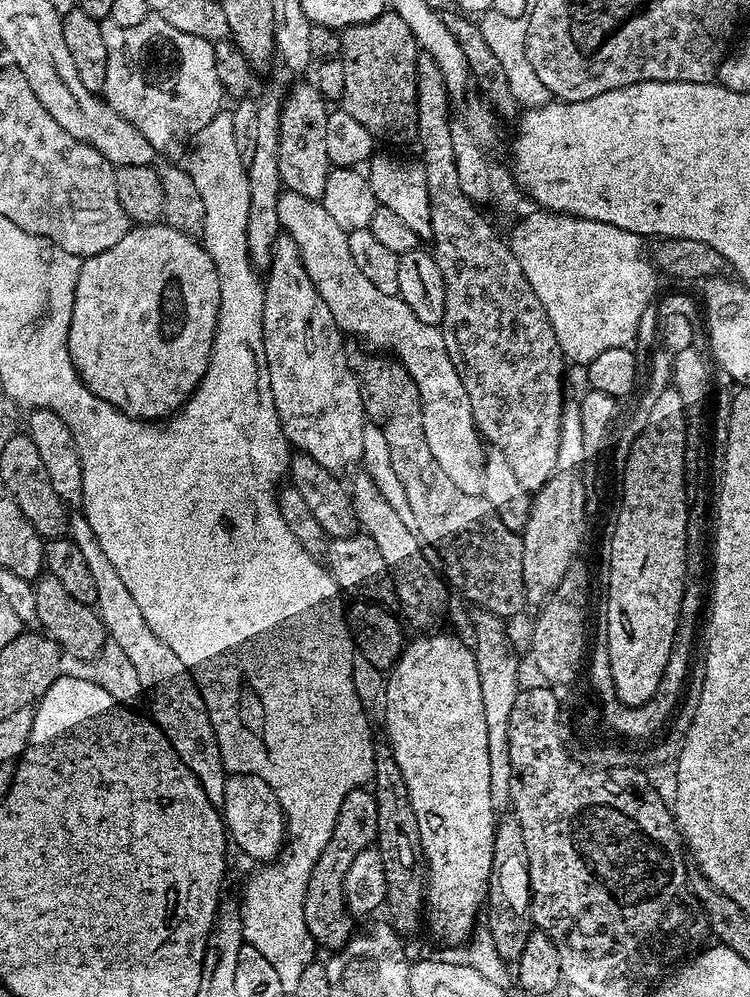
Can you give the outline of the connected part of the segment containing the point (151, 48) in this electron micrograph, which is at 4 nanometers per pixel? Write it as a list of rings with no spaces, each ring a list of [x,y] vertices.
[[[149,14],[138,26],[105,23],[102,38],[106,38],[108,51],[103,99],[142,130],[161,157],[183,157],[198,130],[221,112],[220,103],[226,100],[218,82],[218,66],[214,66],[213,41],[177,30],[155,14]]]

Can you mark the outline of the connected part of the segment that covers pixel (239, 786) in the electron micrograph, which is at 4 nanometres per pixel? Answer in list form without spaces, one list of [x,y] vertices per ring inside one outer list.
[[[234,772],[228,776],[224,787],[222,819],[231,843],[236,844],[256,862],[272,862],[281,855],[286,833],[284,811],[270,786],[254,774]]]

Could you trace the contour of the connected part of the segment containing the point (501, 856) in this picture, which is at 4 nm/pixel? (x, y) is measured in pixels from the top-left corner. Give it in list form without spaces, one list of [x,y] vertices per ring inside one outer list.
[[[515,814],[504,815],[496,821],[492,869],[488,875],[486,893],[486,912],[488,908],[486,923],[500,957],[505,962],[515,962],[522,954],[522,946],[526,946],[526,938],[534,930],[531,914],[532,887],[526,858],[526,842],[522,838],[522,826]]]

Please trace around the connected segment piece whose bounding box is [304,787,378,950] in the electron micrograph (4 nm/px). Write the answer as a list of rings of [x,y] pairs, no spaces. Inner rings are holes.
[[[367,787],[350,790],[350,794],[346,794],[338,810],[338,818],[334,822],[334,834],[330,834],[330,842],[326,842],[322,854],[318,854],[318,862],[314,862],[314,870],[308,876],[306,886],[304,899],[306,926],[321,949],[339,950],[354,935],[352,929],[354,917],[344,901],[344,879],[346,870],[350,870],[350,862],[354,862],[354,854],[358,854],[358,850],[369,847],[375,841],[377,826],[378,806],[374,794]]]

